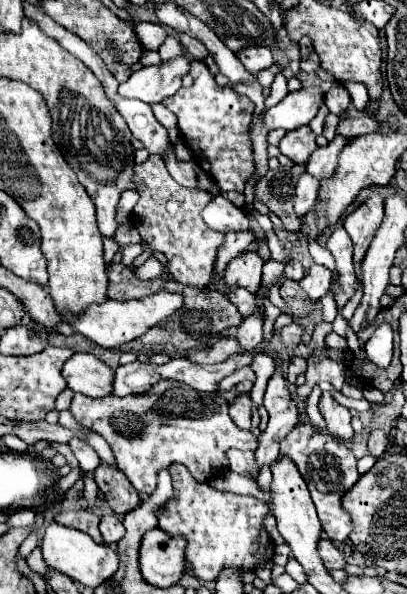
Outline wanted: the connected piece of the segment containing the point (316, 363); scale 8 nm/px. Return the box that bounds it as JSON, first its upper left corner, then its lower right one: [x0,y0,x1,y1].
[306,321,346,389]

